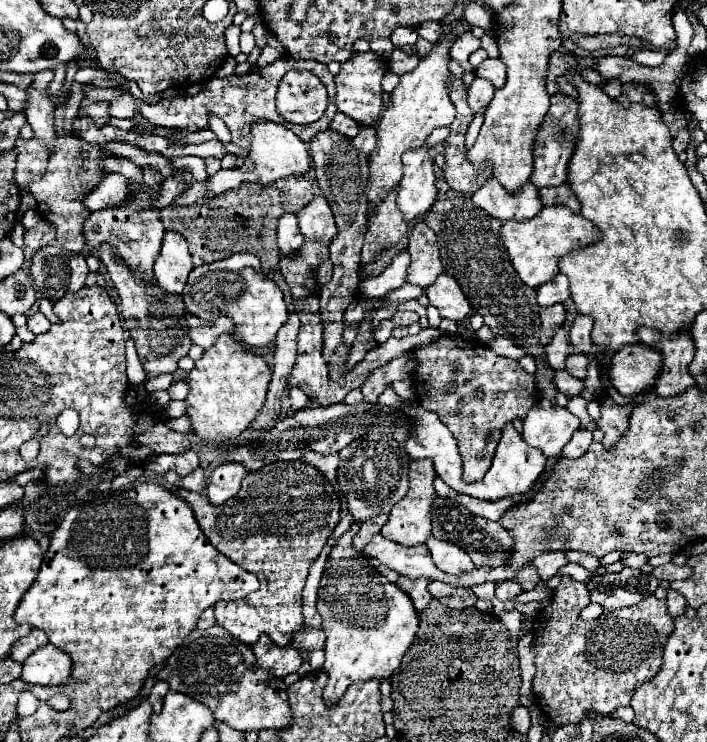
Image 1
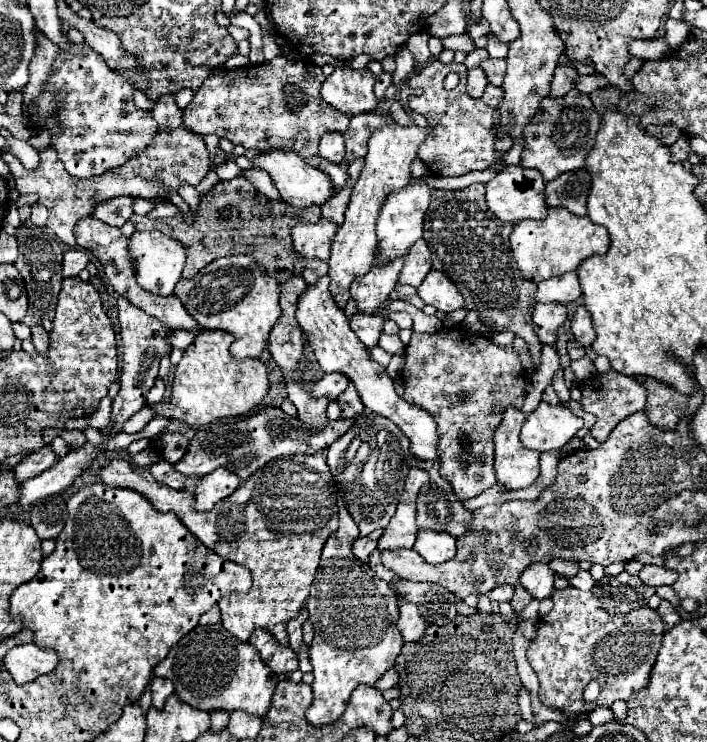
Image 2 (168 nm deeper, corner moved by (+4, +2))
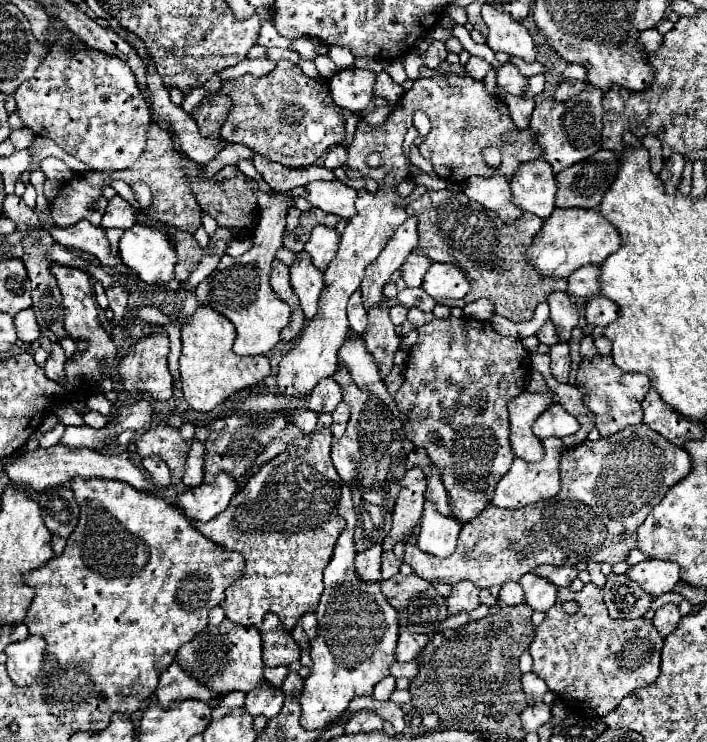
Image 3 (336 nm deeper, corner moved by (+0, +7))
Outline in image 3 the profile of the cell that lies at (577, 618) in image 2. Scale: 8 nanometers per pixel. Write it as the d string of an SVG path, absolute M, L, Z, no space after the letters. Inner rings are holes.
M587 583L579 593L569 587L557 591L557 603L547 611L543 623L537 627L529 651L533 657L533 673L541 677L553 693L567 701L585 705L589 715L601 717L613 711L631 691L657 679L663 641L661 633L657 633L645 617L609 617L601 589ZM567 601L575 601L579 611L573 615L565 613L563 605Z

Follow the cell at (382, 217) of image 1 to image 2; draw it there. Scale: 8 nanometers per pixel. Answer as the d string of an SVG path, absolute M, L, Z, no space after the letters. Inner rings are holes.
M403 258L389 262L389 266L373 266L369 274L357 278L351 286L351 298L357 302L359 312L363 314L381 314L389 294L397 284L397 276L403 268Z

